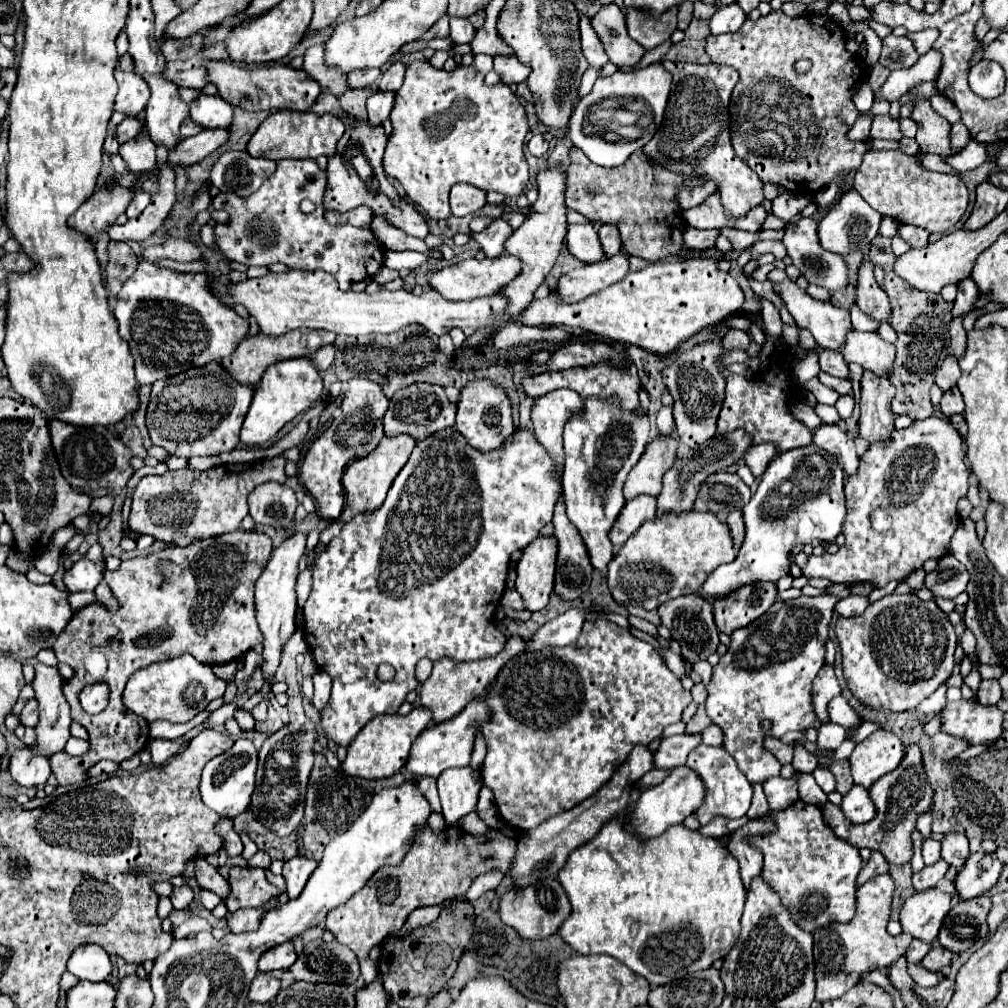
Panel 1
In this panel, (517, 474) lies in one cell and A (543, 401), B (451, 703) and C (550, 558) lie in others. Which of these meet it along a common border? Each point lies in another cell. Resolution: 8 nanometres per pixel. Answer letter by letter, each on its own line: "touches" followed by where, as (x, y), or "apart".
A: touches (548, 453)
B: touches (475, 659)
C: touches (530, 541)

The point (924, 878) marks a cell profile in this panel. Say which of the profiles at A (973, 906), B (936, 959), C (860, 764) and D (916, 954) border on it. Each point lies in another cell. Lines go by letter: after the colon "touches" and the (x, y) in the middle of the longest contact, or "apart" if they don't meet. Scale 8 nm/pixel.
A: apart
B: apart
C: apart
D: apart

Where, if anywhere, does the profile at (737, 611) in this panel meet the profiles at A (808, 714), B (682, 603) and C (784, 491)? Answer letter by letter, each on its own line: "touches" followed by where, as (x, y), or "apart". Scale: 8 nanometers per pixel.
A: touches (756, 618)
B: touches (713, 618)
C: touches (742, 586)

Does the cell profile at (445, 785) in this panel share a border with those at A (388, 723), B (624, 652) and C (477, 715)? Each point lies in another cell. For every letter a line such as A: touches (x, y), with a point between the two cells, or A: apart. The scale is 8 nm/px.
A: apart
B: touches (481, 776)
C: touches (453, 768)

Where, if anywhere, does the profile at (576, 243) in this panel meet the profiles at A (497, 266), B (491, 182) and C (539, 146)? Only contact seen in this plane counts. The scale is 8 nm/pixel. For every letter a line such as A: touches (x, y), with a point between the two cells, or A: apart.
A: apart
B: apart
C: apart

